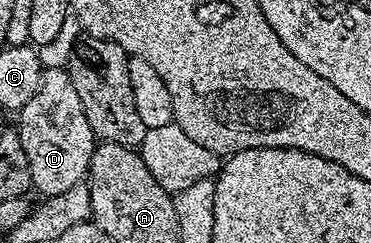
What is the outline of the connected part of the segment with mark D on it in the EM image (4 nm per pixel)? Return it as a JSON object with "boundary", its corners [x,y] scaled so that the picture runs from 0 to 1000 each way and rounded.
{"boundary":[[[178,280],[121,284],[108,370],[57,444],[46,477],[43,539],[65,601],[65,634],[75,634],[81,753],[94,794],[116,790],[116,811],[124,815],[159,807],[235,737],[248,634],[259,605],[259,564],[248,519],[237,519],[237,486],[226,469],[226,420],[216,420],[216,387],[205,387],[205,354]]]}

